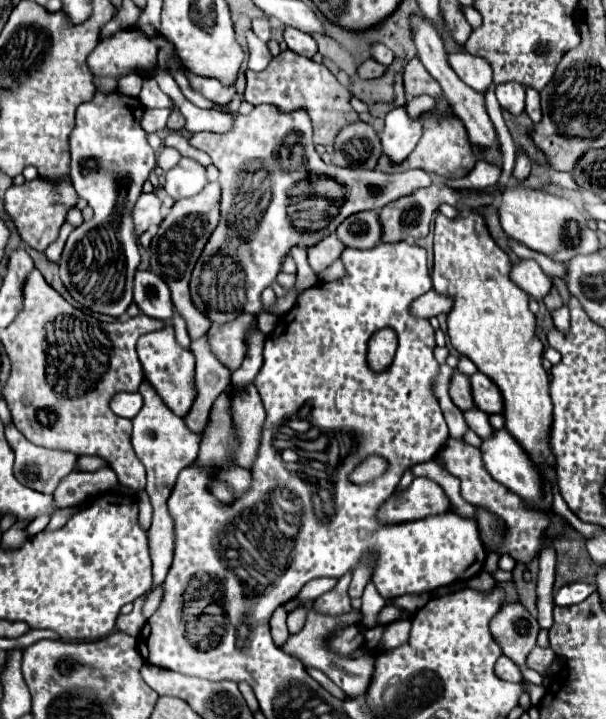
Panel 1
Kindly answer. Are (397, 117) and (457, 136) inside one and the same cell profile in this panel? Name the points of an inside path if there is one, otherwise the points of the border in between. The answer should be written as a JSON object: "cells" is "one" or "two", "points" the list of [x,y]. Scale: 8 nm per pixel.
{"cells":"two","points":[[403,161],[407,159],[412,153],[412,148],[417,146],[417,143],[421,140],[426,120],[437,120],[438,122],[450,120],[451,115]]}

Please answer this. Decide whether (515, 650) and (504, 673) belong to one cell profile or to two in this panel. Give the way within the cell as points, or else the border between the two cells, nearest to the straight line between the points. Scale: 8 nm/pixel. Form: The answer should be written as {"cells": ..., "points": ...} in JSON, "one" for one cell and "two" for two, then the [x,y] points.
{"cells":"two","points":[[502,654],[505,657],[509,657],[519,667],[524,678]]}

